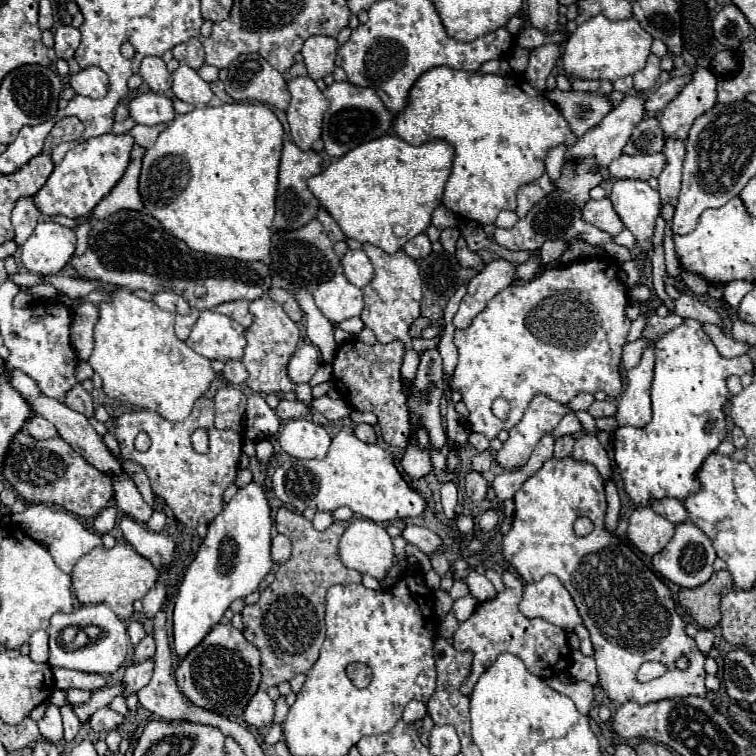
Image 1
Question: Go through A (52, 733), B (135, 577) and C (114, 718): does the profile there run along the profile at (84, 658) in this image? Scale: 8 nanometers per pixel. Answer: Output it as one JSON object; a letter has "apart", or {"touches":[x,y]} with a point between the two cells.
{"A":"apart","B":{"touches":[99,604]},"C":"apart"}

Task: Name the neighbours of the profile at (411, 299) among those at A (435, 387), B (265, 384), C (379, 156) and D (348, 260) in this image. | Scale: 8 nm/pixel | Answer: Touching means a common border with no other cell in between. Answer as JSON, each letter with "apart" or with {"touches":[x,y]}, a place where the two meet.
{"A":{"touches":[415,375]},"B":"apart","C":{"touches":[381,248]},"D":{"touches":[372,267]}}

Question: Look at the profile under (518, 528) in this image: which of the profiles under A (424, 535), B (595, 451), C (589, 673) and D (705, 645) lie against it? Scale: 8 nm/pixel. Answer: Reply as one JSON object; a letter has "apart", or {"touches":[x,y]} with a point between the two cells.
{"A":"apart","B":{"touches":[590,465]},"C":{"touches":[596,668]},"D":{"touches":[698,648]}}

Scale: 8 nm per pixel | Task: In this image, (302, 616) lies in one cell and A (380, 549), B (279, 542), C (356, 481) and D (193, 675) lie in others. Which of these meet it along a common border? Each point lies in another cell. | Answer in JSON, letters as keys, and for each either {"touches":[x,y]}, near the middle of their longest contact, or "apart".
{"A":{"touches":[339,555]},"B":{"touches":[291,547]},"C":{"touches":[293,509]},"D":{"touches":[259,654]}}

